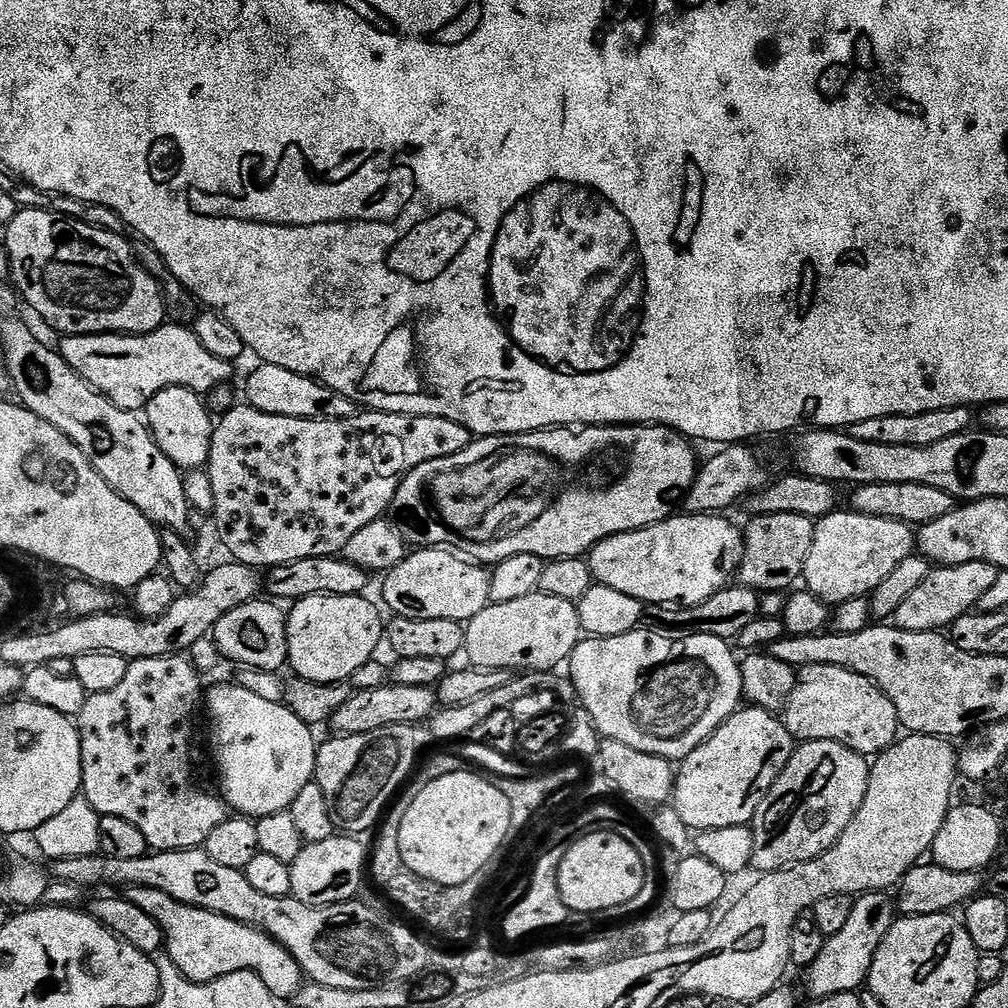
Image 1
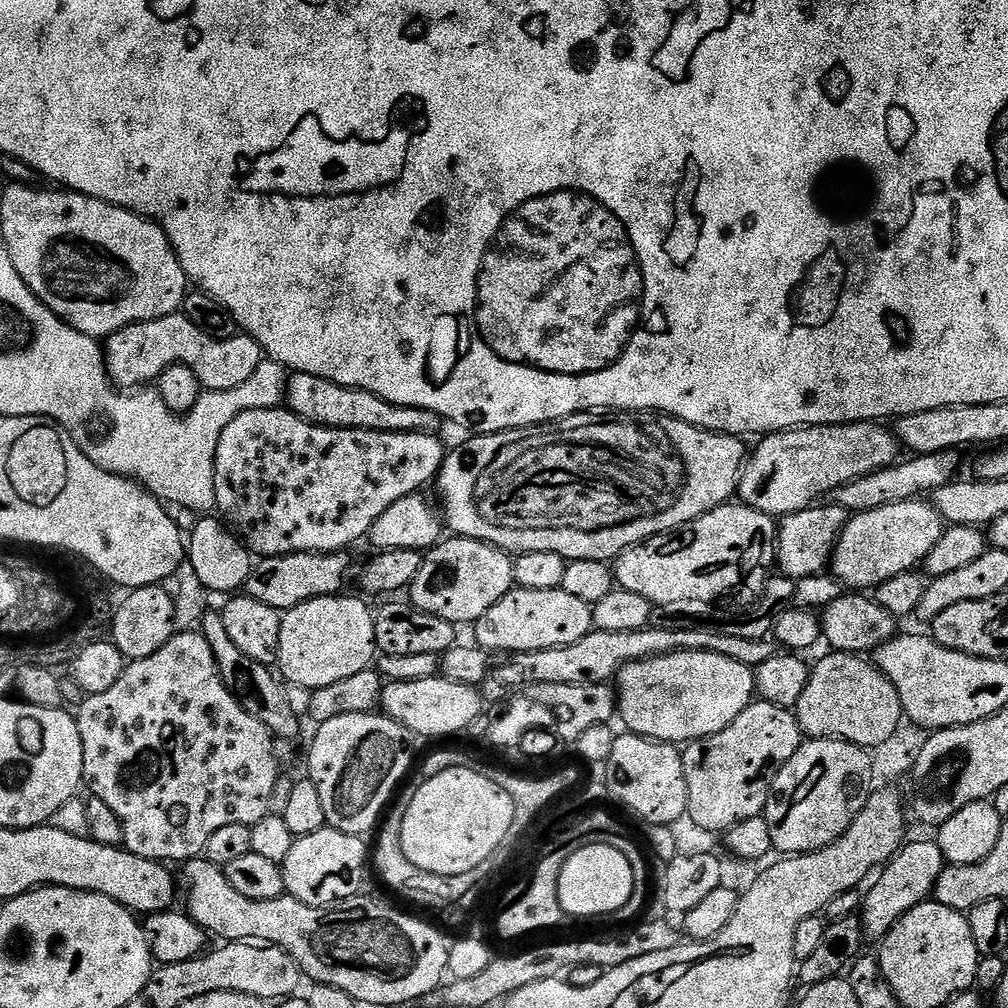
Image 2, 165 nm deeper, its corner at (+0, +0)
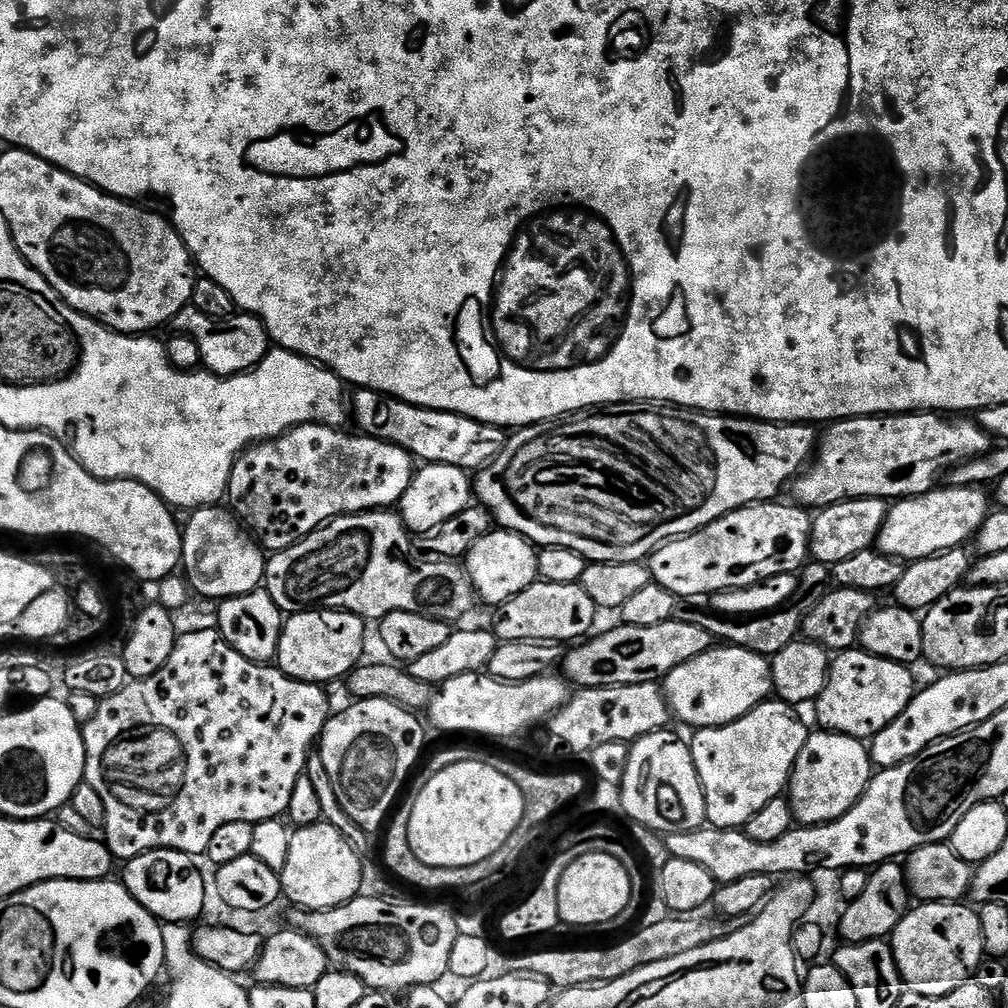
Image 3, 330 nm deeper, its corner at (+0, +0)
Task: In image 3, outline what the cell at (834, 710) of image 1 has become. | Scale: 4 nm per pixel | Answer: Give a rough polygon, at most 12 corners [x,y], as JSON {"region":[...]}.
{"region":[[853,646],[814,701],[825,732],[871,741],[918,691],[907,664]]}

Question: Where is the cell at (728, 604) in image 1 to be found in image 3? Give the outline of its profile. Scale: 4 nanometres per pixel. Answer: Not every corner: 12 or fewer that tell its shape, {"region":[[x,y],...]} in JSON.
{"region":[[809,562],[792,600],[765,616],[702,617],[717,641],[771,658],[797,639],[830,590]]}

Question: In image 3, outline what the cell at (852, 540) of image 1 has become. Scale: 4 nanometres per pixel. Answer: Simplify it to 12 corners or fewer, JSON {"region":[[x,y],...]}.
{"region":[[937,486],[889,507],[879,551],[911,562],[975,537],[984,488]]}

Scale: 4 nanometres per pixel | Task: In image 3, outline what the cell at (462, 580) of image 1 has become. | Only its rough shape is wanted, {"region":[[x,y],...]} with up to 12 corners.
{"region":[[489,530],[462,567],[473,593],[499,606],[535,583],[531,543]]}

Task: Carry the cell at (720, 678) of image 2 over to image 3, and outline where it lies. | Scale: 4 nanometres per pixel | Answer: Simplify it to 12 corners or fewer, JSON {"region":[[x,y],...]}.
{"region":[[713,646],[662,681],[692,730],[721,728],[773,695],[757,652]]}

